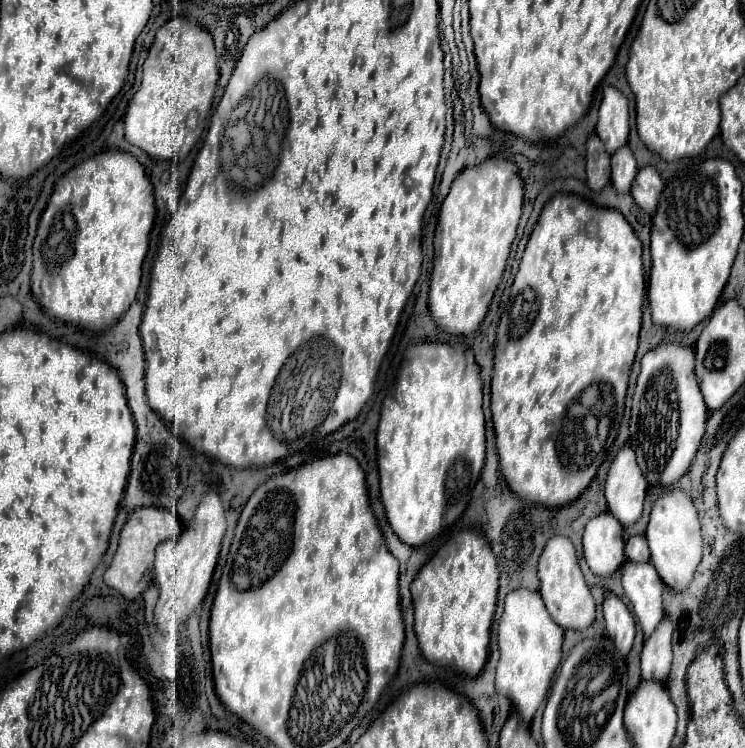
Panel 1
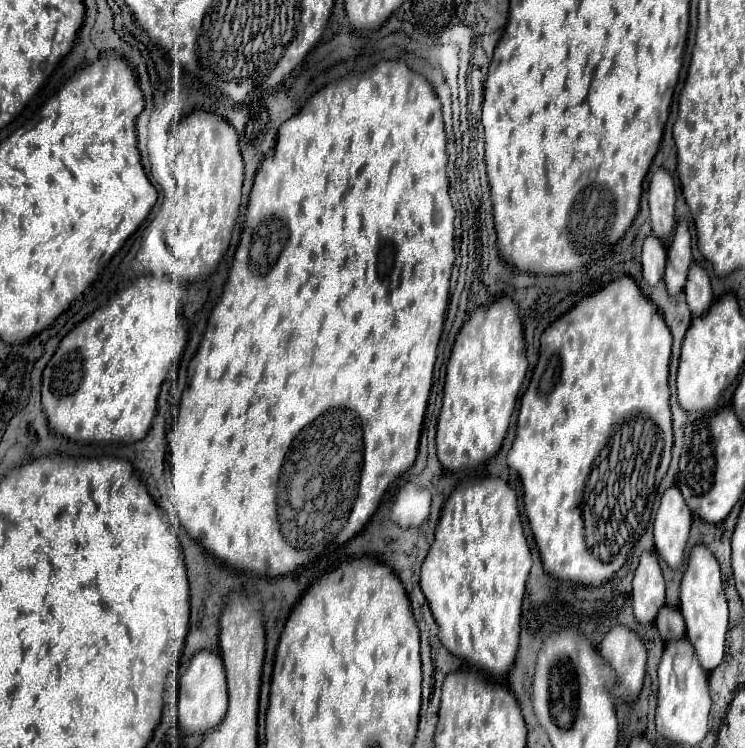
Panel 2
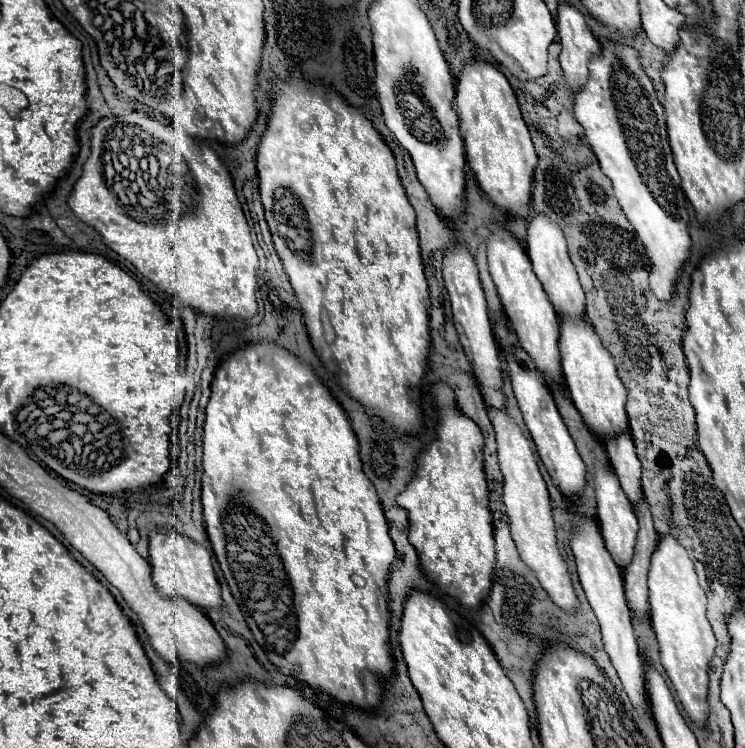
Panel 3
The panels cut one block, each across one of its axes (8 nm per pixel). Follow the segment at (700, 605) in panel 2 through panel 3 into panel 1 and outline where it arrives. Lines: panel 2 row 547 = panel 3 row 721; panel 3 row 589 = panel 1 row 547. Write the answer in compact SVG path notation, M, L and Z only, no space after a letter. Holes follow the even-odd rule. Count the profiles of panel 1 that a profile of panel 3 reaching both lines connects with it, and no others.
M676 488L668 494L662 494L652 504L646 540L650 546L650 562L656 566L664 584L674 590L684 590L690 584L694 570L702 558L702 534L698 512L694 508L692 498L684 490Z

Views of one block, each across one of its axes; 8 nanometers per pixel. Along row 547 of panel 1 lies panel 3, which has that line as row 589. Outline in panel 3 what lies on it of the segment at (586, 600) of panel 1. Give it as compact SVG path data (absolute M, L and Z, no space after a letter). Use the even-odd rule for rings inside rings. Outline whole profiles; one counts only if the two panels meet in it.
M486 404L486 410L496 432L498 460L500 460L500 470L504 474L504 504L506 504L506 514L510 518L510 532L518 546L518 552L522 560L528 564L528 568L536 572L542 588L548 592L554 604L558 604L566 612L574 612L578 610L580 602L574 594L568 566L562 560L556 546L556 530L554 530L554 520L552 520L550 496L542 480L542 474L538 470L538 462L530 446L530 440L524 436L520 426L514 422L514 418L506 410L490 408L490 404Z

